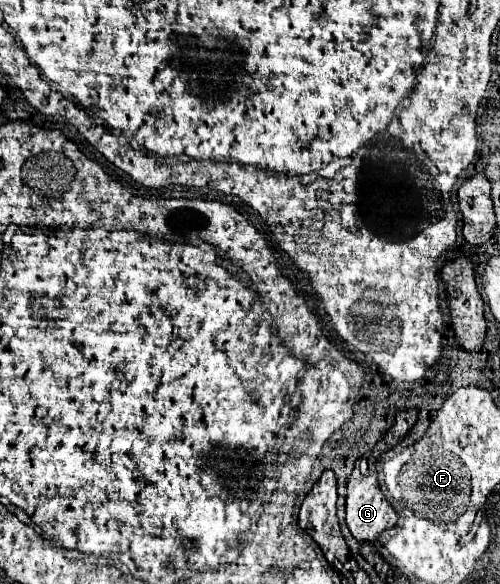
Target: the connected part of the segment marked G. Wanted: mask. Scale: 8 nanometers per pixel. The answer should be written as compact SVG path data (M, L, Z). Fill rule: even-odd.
M354 468L354 472L348 478L348 494L346 494L346 524L352 532L352 536L358 542L376 542L384 530L396 526L396 520L398 520L398 516L396 516L394 508L388 504L388 500L384 498L384 494L378 486L376 472L372 474L372 468L370 468L370 474L362 476L360 470Z

